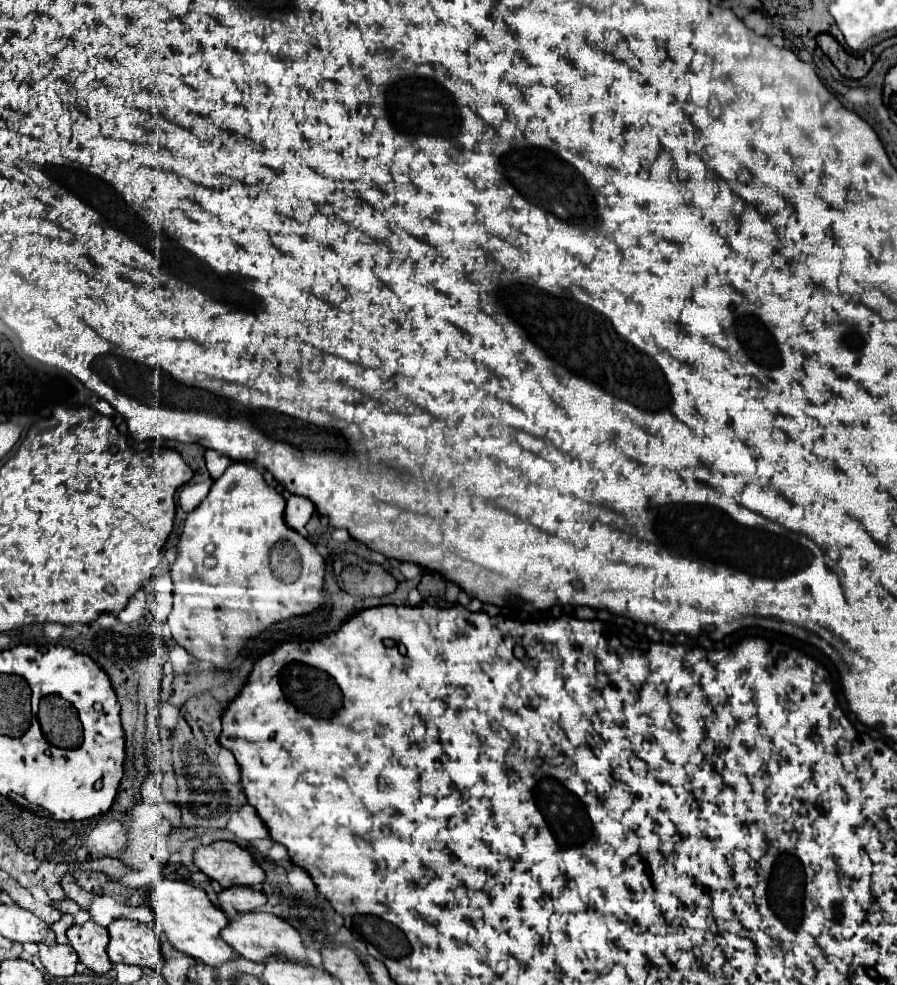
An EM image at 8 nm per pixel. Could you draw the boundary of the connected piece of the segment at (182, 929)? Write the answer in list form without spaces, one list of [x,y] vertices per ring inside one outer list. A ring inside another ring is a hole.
[[[165,878],[151,888],[149,908],[171,946],[179,952],[185,952],[209,966],[221,966],[235,956],[231,946],[227,946],[221,938],[221,930],[227,926],[227,916],[209,900],[203,888],[185,884],[183,880]]]

